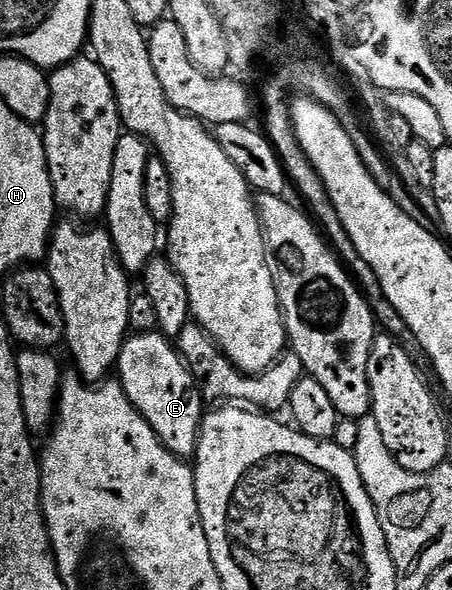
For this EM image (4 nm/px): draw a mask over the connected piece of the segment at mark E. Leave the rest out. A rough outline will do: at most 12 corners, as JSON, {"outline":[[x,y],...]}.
{"outline":[[159,331],[129,336],[114,369],[178,458],[195,458],[206,405]]}

